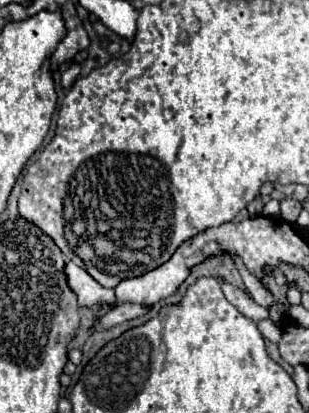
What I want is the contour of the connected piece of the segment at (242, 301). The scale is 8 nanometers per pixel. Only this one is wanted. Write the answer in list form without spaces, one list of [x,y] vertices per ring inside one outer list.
[[[221,283],[221,289],[223,289],[223,293],[225,293],[225,297],[227,297],[227,301],[231,303],[231,305],[235,305],[245,317],[249,317],[249,319],[253,319],[253,321],[261,321],[261,319],[267,319],[269,317],[269,311],[265,309],[265,307],[259,307],[257,303],[253,303],[243,291],[239,291],[237,287],[233,287],[233,285],[229,285],[229,283]]]

